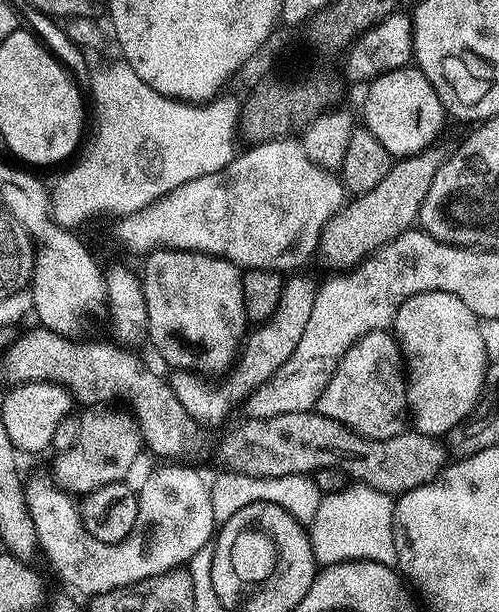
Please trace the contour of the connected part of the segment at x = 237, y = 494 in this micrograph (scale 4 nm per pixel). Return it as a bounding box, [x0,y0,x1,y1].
[209,471,323,525]

